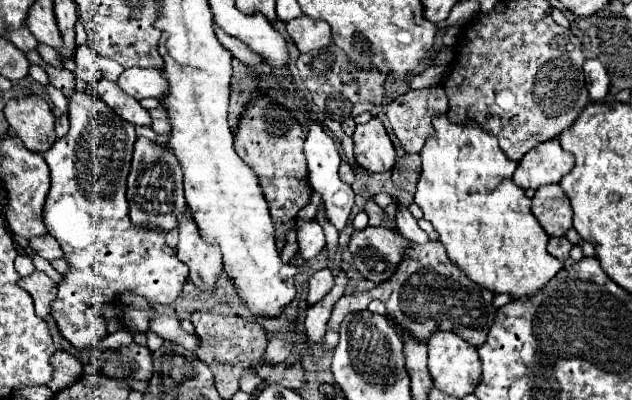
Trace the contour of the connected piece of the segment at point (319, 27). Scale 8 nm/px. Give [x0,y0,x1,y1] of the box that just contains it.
[286,17,330,53]

